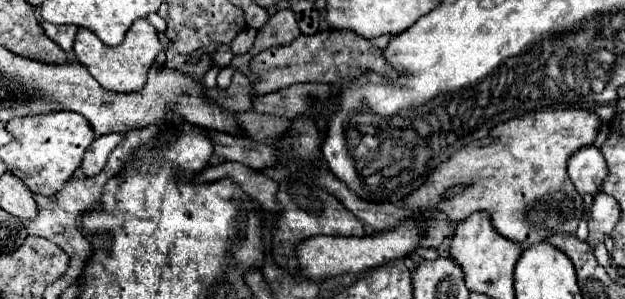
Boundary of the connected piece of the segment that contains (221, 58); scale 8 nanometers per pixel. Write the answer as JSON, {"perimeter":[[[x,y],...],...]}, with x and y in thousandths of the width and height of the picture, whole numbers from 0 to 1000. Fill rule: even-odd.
{"perimeter":[[[352,154],[342,181],[339,181],[339,201],[342,201],[342,214],[346,221],[352,221],[352,227],[358,227],[358,221],[365,221],[368,207],[371,207],[371,167],[368,167],[368,154]]]}

